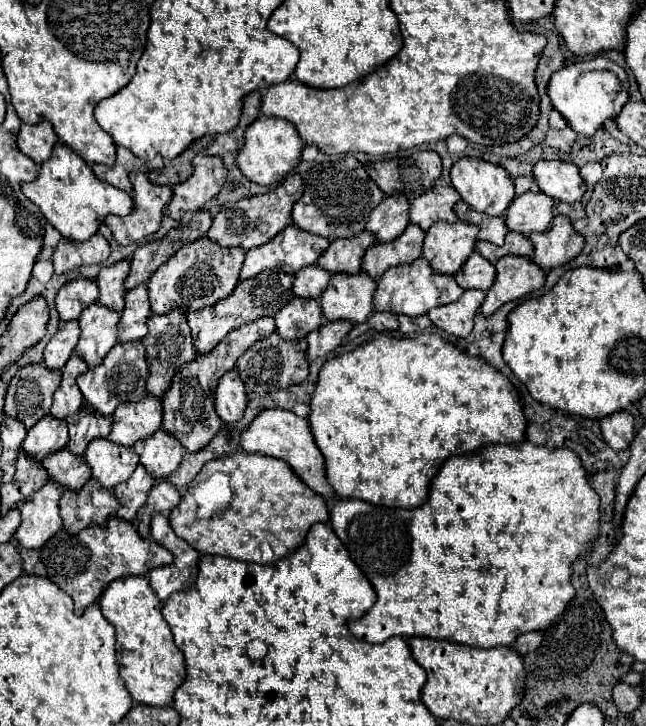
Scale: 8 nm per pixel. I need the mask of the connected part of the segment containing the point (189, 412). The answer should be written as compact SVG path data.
M260 317L254 319L250 323L240 325L238 329L230 331L216 347L214 351L206 353L206 355L198 355L194 361L184 363L174 379L170 389L162 395L162 403L164 403L164 421L162 427L176 435L176 439L184 445L184 449L188 453L196 453L200 451L204 445L210 443L210 439L220 431L220 427L224 425L224 421L216 415L214 411L214 391L218 385L218 379L230 371L236 365L236 359L248 349L252 347L252 343L256 343L256 339L262 339L264 335L270 335L272 331L276 331L274 327L274 319L272 317Z

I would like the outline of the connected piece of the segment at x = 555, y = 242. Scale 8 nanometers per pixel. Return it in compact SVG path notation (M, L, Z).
M556 215L548 231L532 233L530 241L534 245L532 261L542 269L552 269L570 263L582 253L584 237L574 231L566 215Z

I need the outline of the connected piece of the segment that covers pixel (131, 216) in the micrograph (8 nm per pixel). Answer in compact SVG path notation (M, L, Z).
M134 171L130 175L134 187L134 209L126 217L108 215L106 225L112 229L114 239L120 245L130 245L140 241L160 227L160 217L164 205L172 199L172 189L152 183L144 173Z

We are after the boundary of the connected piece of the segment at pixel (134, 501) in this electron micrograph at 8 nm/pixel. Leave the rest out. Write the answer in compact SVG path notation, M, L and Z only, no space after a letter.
M138 465L132 477L128 477L124 483L114 487L116 497L122 503L122 509L116 511L116 515L126 521L134 521L136 511L146 503L146 497L152 485L154 485L152 475L148 475L144 465Z

